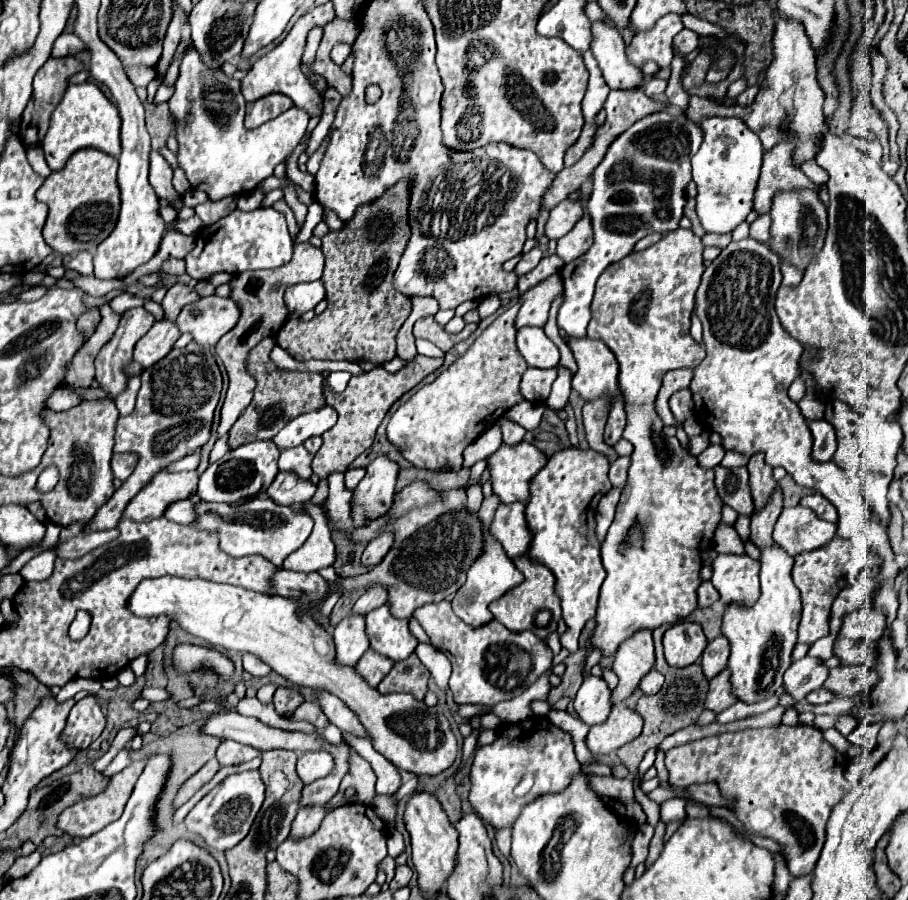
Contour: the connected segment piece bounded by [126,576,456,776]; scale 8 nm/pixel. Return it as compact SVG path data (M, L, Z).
M174 576L164 578L148 578L142 580L132 596L128 598L126 608L136 616L170 616L172 622L178 622L182 630L196 636L198 640L204 640L212 646L220 646L226 650L256 650L250 654L256 654L262 662L266 662L274 672L284 676L296 686L308 686L314 690L328 690L332 694L342 698L358 716L364 728L368 730L374 748L386 756L398 770L414 772L418 776L422 774L438 774L452 766L456 758L456 738L450 730L450 724L442 712L436 708L428 708L424 702L416 702L408 694L380 694L376 688L370 688L354 668L346 666L334 666L334 642L332 636L310 616L300 614L294 600L280 598L280 596L268 596L250 592L238 586L210 582L210 580L184 580Z

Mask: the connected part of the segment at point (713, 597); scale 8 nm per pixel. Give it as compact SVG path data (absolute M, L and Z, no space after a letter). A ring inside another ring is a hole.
M702 582L698 586L698 606L700 608L706 608L706 606L712 606L714 602L720 600L720 594L716 592L716 588L712 586L712 582Z

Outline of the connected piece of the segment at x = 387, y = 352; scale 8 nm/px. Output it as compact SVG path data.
M398 182L392 186L380 200L366 204L358 208L356 216L344 224L340 232L328 232L322 238L322 252L326 258L324 264L324 288L326 288L326 310L310 321L301 318L290 318L284 324L284 328L278 332L276 340L286 350L290 350L290 356L296 360L350 360L350 362L362 362L368 360L376 366L382 366L396 358L396 334L404 320L410 314L410 298L402 296L392 286L392 274L398 268L398 260L406 248L410 236L408 228L408 184Z

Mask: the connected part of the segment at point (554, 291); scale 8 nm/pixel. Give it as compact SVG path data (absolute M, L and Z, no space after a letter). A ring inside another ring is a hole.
M558 274L548 276L540 284L526 290L520 300L520 314L516 318L516 328L520 326L544 326L552 302L562 294L562 280Z

